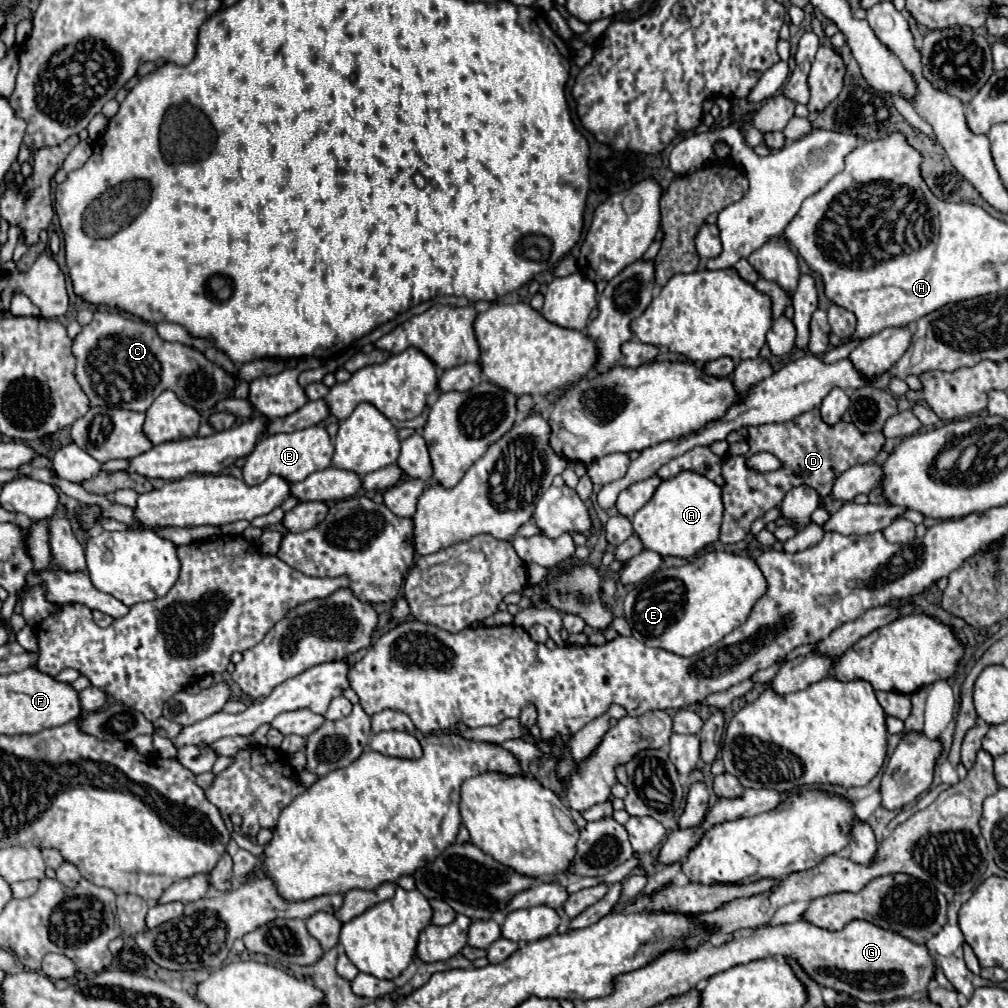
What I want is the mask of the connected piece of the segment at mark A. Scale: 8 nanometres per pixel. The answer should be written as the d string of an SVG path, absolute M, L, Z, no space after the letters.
M684 471L666 479L656 489L652 501L644 505L632 519L634 533L640 537L644 549L660 557L690 557L718 539L722 523L722 495L720 487L710 479Z

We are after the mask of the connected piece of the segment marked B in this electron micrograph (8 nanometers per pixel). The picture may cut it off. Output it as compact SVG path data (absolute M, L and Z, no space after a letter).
M320 425L300 429L294 433L278 433L272 437L262 437L256 443L254 451L246 457L246 463L242 467L242 477L246 485L258 485L270 475L278 475L286 479L288 483L296 483L296 481L306 479L314 471L322 471L330 467L332 453L334 453L332 439L328 437L326 429Z

